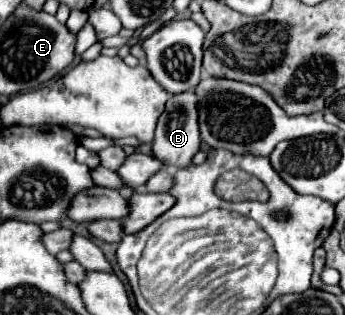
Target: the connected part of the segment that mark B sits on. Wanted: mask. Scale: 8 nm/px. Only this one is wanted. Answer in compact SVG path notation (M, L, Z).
M184 91L172 95L166 103L164 113L158 119L156 137L154 137L154 155L164 161L168 167L186 167L194 153L200 149L200 127L198 127L198 97L194 91Z

